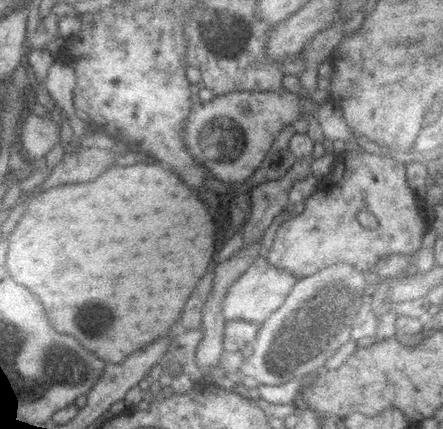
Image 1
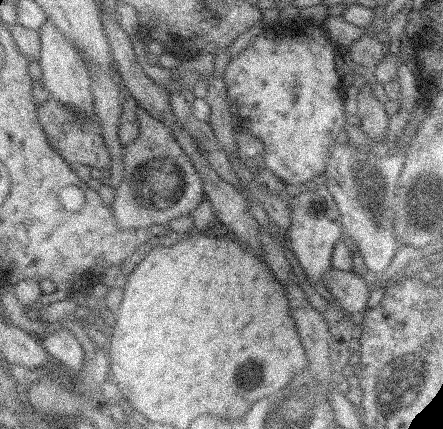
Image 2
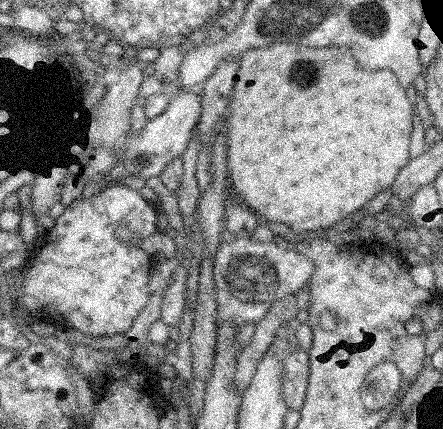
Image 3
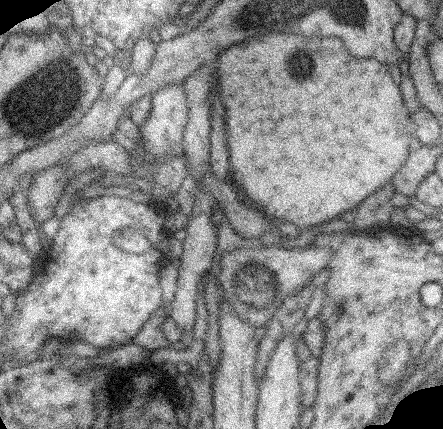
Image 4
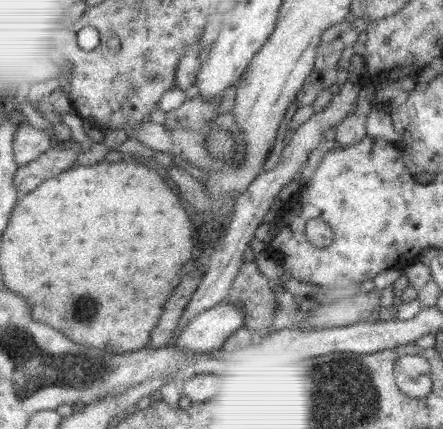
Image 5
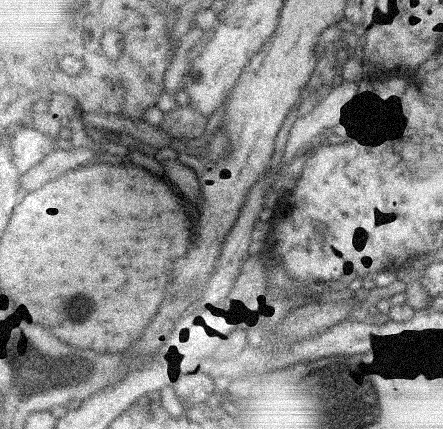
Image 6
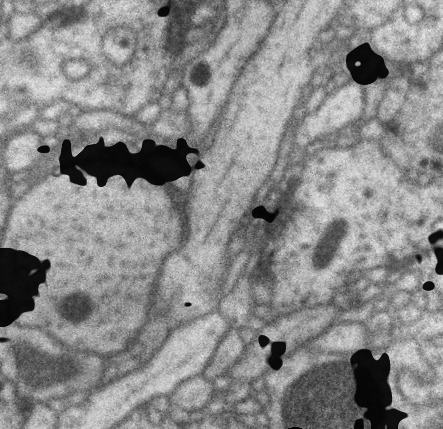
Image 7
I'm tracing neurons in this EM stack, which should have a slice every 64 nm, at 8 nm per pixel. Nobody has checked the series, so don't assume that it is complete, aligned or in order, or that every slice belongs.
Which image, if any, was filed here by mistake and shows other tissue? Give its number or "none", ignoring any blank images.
none

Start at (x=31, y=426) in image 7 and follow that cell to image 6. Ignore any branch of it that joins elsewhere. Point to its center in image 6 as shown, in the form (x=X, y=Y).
(x=38, y=427)

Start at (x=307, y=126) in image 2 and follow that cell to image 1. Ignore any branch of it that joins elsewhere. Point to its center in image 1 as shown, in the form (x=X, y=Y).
(x=327, y=233)

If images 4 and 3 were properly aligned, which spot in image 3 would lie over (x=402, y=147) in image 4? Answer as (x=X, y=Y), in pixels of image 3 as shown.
(x=404, y=153)

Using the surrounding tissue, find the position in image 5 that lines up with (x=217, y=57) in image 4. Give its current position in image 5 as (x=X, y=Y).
(x=147, y=348)

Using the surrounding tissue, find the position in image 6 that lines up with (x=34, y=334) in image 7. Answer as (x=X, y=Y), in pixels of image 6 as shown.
(x=32, y=335)

